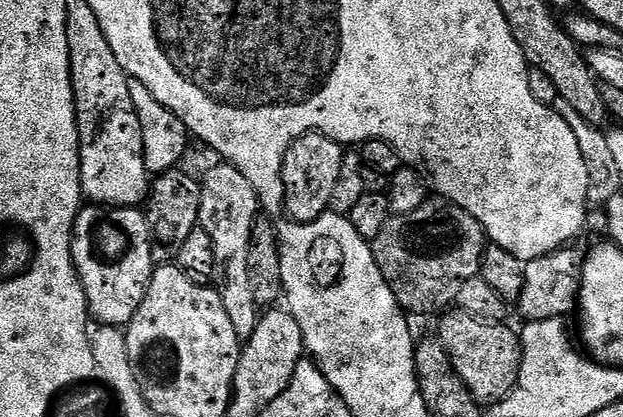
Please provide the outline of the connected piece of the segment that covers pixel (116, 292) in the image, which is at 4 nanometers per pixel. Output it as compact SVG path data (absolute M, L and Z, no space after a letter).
M89 204L77 213L73 225L73 266L85 293L89 313L100 325L124 328L129 325L135 312L139 312L139 304L143 304L155 269L153 254L155 255L155 243L153 233L149 231L149 219L140 209Z

